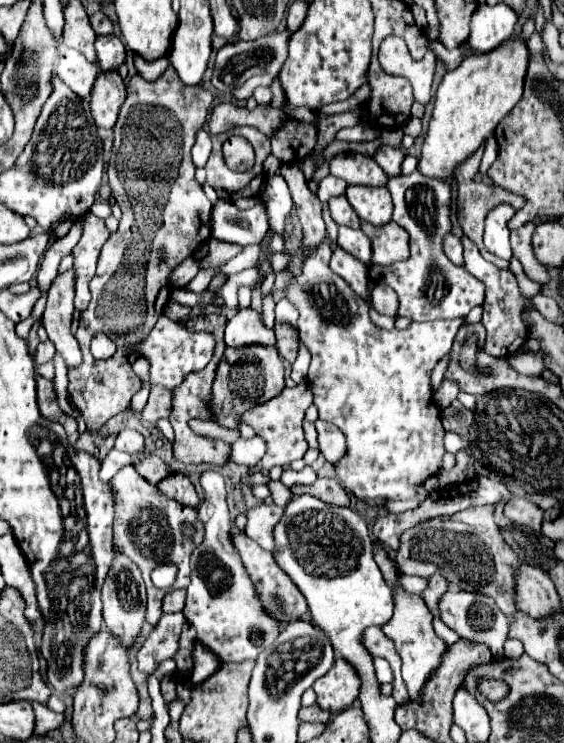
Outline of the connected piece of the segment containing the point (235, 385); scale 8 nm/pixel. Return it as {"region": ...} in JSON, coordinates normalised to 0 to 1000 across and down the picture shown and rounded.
{"region":[[[438,464],[424,470],[399,470],[395,483],[385,494],[385,507],[378,515],[378,534],[374,534],[374,548],[378,559],[385,561],[381,567],[395,575],[424,575],[427,559],[449,550],[452,545],[463,545],[484,534],[491,534],[502,521],[502,483],[495,483],[495,475],[488,467],[470,467],[470,464]]]}

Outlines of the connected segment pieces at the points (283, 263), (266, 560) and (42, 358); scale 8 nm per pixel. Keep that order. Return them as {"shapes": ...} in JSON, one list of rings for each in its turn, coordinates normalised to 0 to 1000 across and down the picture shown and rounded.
{"shapes":[[[[491,339],[482,343],[480,355],[484,365],[500,365],[512,357],[516,345],[509,339]]],[[[434,717],[413,720],[413,731],[431,752],[431,760],[438,766],[438,771],[445,774],[452,793],[459,798],[463,812],[470,814],[470,820],[491,830],[495,836],[516,836],[516,833],[534,833],[544,825],[544,814],[541,814],[541,803],[534,803],[534,795],[527,793],[527,787],[520,787],[520,782],[512,782],[512,777],[505,774],[505,769],[484,755],[484,747],[473,744],[470,739],[463,739],[449,725],[441,725]]],[[[80,459],[80,462],[69,462],[66,470],[62,470],[62,491],[76,491],[83,486],[94,486],[94,478],[98,478],[98,467],[90,459]]]]}

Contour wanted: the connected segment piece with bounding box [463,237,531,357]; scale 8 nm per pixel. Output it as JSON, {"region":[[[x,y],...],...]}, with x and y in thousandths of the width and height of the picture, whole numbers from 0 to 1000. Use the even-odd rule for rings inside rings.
{"region":[[[821,319],[821,335],[824,335],[824,362],[846,373],[853,381],[860,381],[863,394],[860,394],[860,419],[856,419],[856,437],[863,443],[863,462],[860,462],[860,472],[878,478],[878,480],[902,480],[906,475],[913,475],[917,470],[927,470],[934,456],[938,456],[938,445],[934,437],[927,435],[927,419],[941,413],[941,405],[934,400],[924,397],[920,386],[917,386],[917,376],[906,367],[906,362],[885,362],[874,354],[860,351],[846,335],[846,330]]]}

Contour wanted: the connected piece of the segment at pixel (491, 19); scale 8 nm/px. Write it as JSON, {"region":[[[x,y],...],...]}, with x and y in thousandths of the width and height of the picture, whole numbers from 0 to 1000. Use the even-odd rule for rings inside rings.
{"region":[[[853,4],[835,26],[832,61],[846,71],[867,71],[913,44],[913,31],[917,20],[895,4],[881,4],[874,9]]]}

